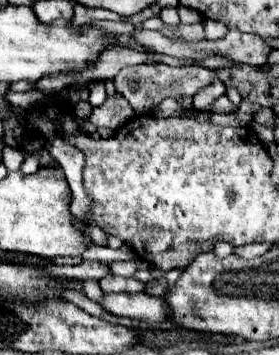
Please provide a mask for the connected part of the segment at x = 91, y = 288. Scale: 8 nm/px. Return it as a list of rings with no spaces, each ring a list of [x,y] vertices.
[[[84,280],[84,294],[90,298],[90,300],[94,300],[94,302],[102,302],[102,290],[100,290],[100,286],[98,286],[98,282],[96,280]]]

